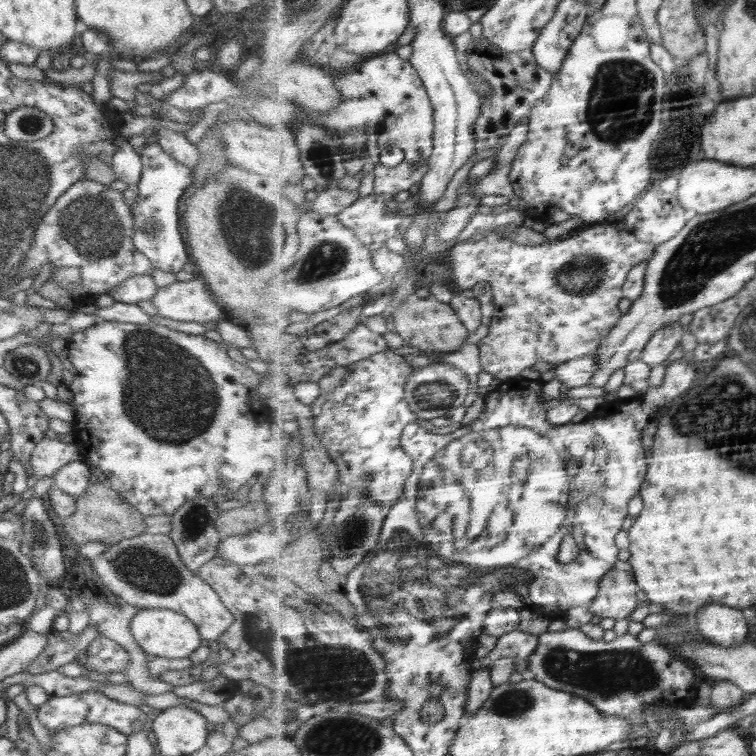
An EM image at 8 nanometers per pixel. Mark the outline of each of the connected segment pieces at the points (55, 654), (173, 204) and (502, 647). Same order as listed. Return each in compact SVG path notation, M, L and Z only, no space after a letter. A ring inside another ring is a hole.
M88 625L77 635L61 635L50 633L47 637L45 649L30 663L27 670L30 674L42 674L56 671L59 666L73 662L74 658L84 652L88 645L99 636L94 625Z
M153 143L141 152L143 170L138 182L139 194L144 196L144 212L131 212L134 222L142 228L135 228L132 240L152 263L155 269L177 273L188 262L188 252L180 235L179 202L186 190L193 184L192 170L172 158L162 147Z
M516 630L498 638L495 649L488 655L492 662L506 658L524 658L530 661L540 642L540 635Z

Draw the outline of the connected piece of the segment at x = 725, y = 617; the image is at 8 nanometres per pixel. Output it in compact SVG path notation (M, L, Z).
M710 604L694 620L698 631L720 646L742 646L749 641L749 618L744 616L742 610L722 604Z

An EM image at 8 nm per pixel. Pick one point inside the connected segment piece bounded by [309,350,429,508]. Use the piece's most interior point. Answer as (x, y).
(362, 422)

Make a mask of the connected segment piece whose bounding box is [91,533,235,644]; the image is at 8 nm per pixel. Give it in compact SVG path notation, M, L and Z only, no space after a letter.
M142 533L125 538L106 550L91 564L103 586L124 603L138 609L167 609L182 614L199 629L205 643L221 640L234 623L234 616L216 591L182 562L173 540L167 534Z

